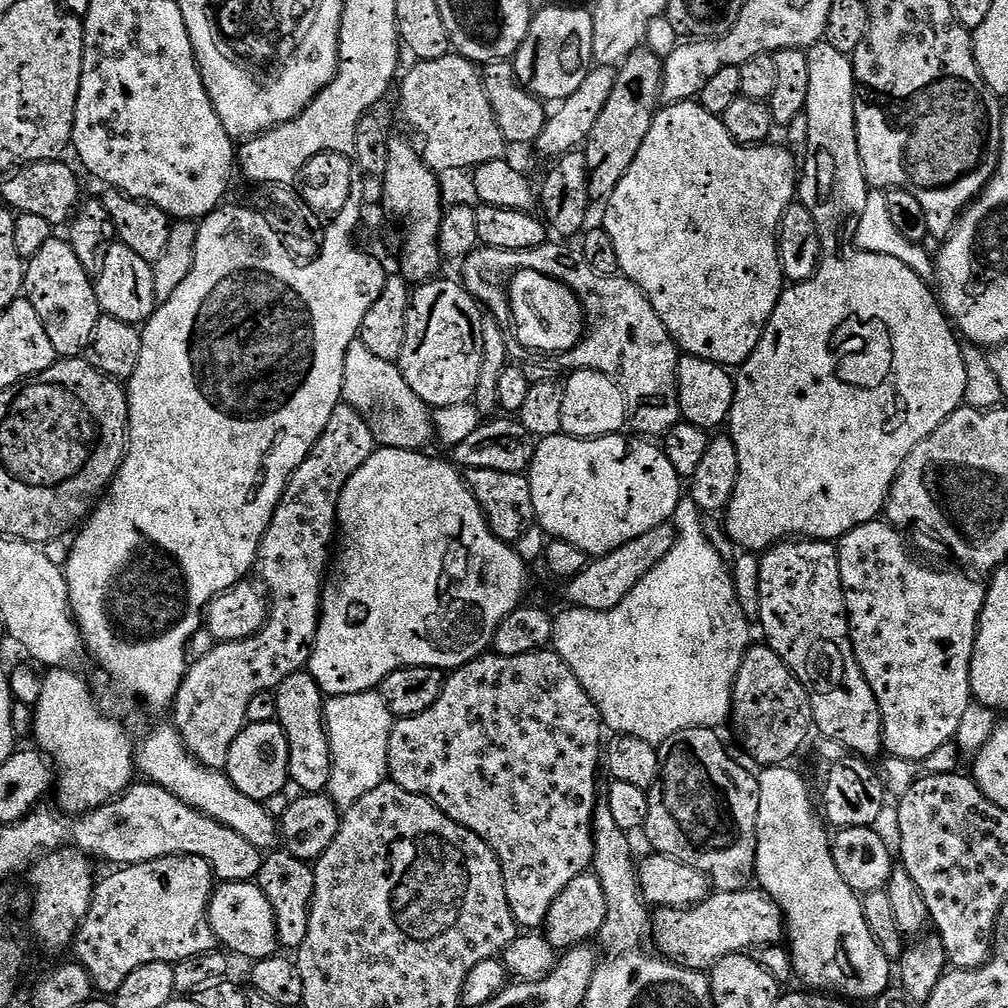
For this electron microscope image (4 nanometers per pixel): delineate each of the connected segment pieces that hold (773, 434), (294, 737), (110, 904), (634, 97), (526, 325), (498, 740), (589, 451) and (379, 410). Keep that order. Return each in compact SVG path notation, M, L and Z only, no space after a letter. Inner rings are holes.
M842 250L833 256L824 256L811 278L793 283L781 291L780 299L769 314L755 348L735 373L732 409L728 411L726 428L738 454L738 472L732 498L728 501L723 519L725 518L724 528L728 531L729 538L744 548L764 550L783 538L836 542L851 528L877 519L885 507L888 490L896 478L900 463L906 458L908 451L965 403L968 368L964 365L964 352L960 349L961 341L945 316L935 291L922 277L914 274L910 266L898 262L898 258L890 258L886 254L851 251Z
M304 670L290 673L275 689L274 695L276 697L276 720L286 734L286 742L288 743L288 779L293 785L296 783L300 787L301 793L323 793L328 785L328 773L332 768L332 759L328 745L328 732L324 729L322 693L316 684L316 679Z
M160 856L156 860L147 860L141 864L129 864L117 867L104 881L97 883L92 889L92 900L88 904L88 911L84 913L74 937L74 949L76 948L75 959L84 965L84 969L92 978L95 991L100 994L114 994L122 986L122 982L139 964L150 962L162 962L163 964L175 965L181 960L190 960L194 956L202 956L213 951L218 941L214 930L208 921L208 901L214 890L214 873L202 858L197 856Z
M646 46L628 53L619 66L620 68L617 67L614 72L615 80L610 95L598 118L595 119L594 126L591 127L582 148L587 167L602 166L595 172L593 169L593 179L595 176L598 181L606 182L606 184L619 181L621 174L636 156L652 124L654 115L652 105L656 100L659 101L663 85L663 61Z
M521 269L517 271L507 285L507 297L510 305L511 319L516 324L514 337L524 350L533 348L536 352L553 352L559 354L574 347L580 341L580 335L584 333L584 311L570 286L550 278L546 274L538 274L532 269Z
M541 650L541 651L539 651L539 652L530 652L530 653L526 653L526 654L518 654L518 655L517 655L517 656L514 656L514 655L511 655L511 654L509 654L509 655L506 655L506 656L497 656L497 655L495 655L495 654L487 654L487 655L488 655L488 656L480 656L480 655L477 655L477 656L476 656L476 657L475 657L475 658L473 658L473 659L471 659L471 660L469 660L469 661L468 661L468 663L466 663L466 664L462 664L462 665L460 665L460 667L459 667L459 668L457 668L457 669L455 669L455 670L452 670L452 671L449 671L449 672L448 672L448 673L447 673L447 676L446 676L446 679L445 679L445 681L444 681L444 688L443 688L443 689L441 689L441 691L440 691L440 696L439 696L439 697L437 697L437 699L436 699L436 701L435 701L435 702L434 702L434 703L433 703L433 704L432 704L432 705L430 705L430 707L428 707L428 708L427 708L427 709L425 709L425 711L424 711L424 712L418 712L418 713L416 713L416 714L414 714L414 715L413 715L413 716L405 716L405 717L403 717L403 718L400 718L400 719L397 719L397 720L396 720L396 721L395 721L395 723L393 723L393 725L392 725L392 733L391 733L391 734L389 734L389 735L388 735L388 776L389 776L389 777L390 777L390 780L391 780L391 783L394 783L394 784L396 784L396 785L398 785L398 786L399 786L399 787L400 787L400 788L404 788L404 789L406 789L406 791L407 791L407 792L412 792L412 793L414 793L414 795L415 795L415 796L425 796L425 798L427 798L427 799L428 799L428 801L430 801L430 802L431 802L431 804L433 804L433 806L435 806L435 807L436 807L436 808L440 808L440 809L442 809L442 810L443 810L443 812L444 812L444 813L445 813L445 814L446 814L446 815L448 815L448 817L450 817L450 818L451 818L451 820L453 820L453 821L454 821L454 822L458 822L458 823L459 823L459 824L461 824L461 825L462 825L462 827L463 827L463 828L468 828L468 829L470 829L470 830L471 830L471 831L472 831L472 832L473 832L473 833L474 833L474 834L478 834L478 835L479 835L479 836L481 836L481 837L482 837L482 839L483 839L483 840L484 840L484 841L486 841L486 843L488 843L488 844L489 844L489 845L490 845L490 847L492 847L492 853L494 853L494 855L495 855L495 856L496 856L496 857L497 857L497 858L498 858L498 862L499 862L499 863L500 863L500 869L501 869L501 870L502 870L502 874L503 874L503 875L504 875L504 885L505 885L505 886L506 886L506 898L507 898L507 899L508 899L508 905L509 905L509 906L510 906L510 910L511 910L511 911L512 911L512 917L514 917L514 919L515 919L515 920L516 920L516 922L517 922L517 925L519 925L519 927L520 927L520 928L521 928L521 929L524 929L524 930L536 930L536 929L539 929L539 928L540 928L540 927L541 927L541 925L543 925L543 924L544 924L544 923L545 923L545 919L546 919L546 916L547 916L547 912L548 912L548 910L549 910L549 908L550 908L550 906L551 906L551 903L552 903L552 902L554 902L554 898L556 898L556 896L558 896L558 894L559 894L559 892L560 892L560 891L561 891L561 890L562 890L562 889L563 889L563 888L564 888L564 887L565 887L565 886L566 886L566 884L567 884L567 883L568 883L568 882L570 882L570 880L571 880L571 879L574 879L574 877L575 877L575 876L577 876L577 875L579 875L579 874L580 874L580 873L583 873L583 872L584 872L584 871L585 871L585 869L587 869L587 868L588 868L588 867L589 867L589 865L591 865L591 863L592 863L592 825L591 825L591 822L592 822L592 814L593 814L593 811L594 811L594 807L595 807L595 806L596 806L596 805L594 805L594 804L595 804L595 802L596 802L596 798L595 798L595 796L596 796L596 794L595 794L595 790L596 790L596 764L597 764L597 768L598 768L598 763L599 763L599 762L600 762L600 761L601 761L601 758L602 758L602 736L601 736L601 740L600 740L600 732L601 732L601 733L602 733L602 721L601 721L601 719L600 719L600 711L599 711L599 710L598 710L598 709L597 709L597 708L596 708L596 707L595 707L595 706L594 706L594 702L593 702L593 701L592 701L592 699L591 699L591 698L590 698L590 694L586 694L586 690L582 690L582 682L578 682L578 678L574 678L574 674L573 674L573 673L572 673L572 671L571 671L571 670L570 670L570 666L566 666L566 662L562 662L562 658L561 658L561 657L560 657L560 656L557 656L557 655L556 655L556 653L555 653L555 651L552 651L552 650Z
M557 434L554 436L543 437L535 445L532 453L531 465L528 468L526 475L530 482L530 498L532 499L532 511L534 513L535 523L541 524L549 533L549 537L557 540L565 540L574 546L578 546L578 550L582 550L589 557L599 558L605 552L612 552L613 549L632 540L636 536L646 534L650 530L654 530L658 525L665 523L675 513L676 505L682 499L682 477L680 477L674 470L674 466L670 466L670 458L666 458L663 447L656 448L651 439L641 438L636 434L613 434L610 436L566 436Z
M358 338L345 343L340 394L346 404L368 421L373 441L379 447L419 451L435 439L431 407L410 389L399 365L371 353Z

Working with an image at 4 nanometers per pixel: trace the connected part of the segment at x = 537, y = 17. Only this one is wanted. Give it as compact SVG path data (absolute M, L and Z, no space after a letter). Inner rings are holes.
M586 7L584 8L544 8L535 13L532 17L532 24L528 27L528 33L524 43L520 45L518 61L518 76L521 81L530 85L531 91L539 96L541 101L559 102L566 99L574 90L578 88L581 82L579 75L575 72L579 70L580 63L584 60L584 50L592 43L592 13Z

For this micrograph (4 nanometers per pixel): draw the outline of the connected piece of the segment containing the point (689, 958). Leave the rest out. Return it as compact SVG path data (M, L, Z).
M752 886L737 892L713 891L700 904L689 908L662 908L650 920L650 940L656 943L655 951L677 964L697 970L711 969L723 956L744 954L757 946L773 946L779 940L781 943L785 936L784 917L779 906L765 892Z

